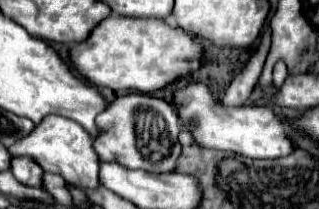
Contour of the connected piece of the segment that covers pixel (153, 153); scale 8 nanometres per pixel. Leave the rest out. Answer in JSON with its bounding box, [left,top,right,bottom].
[94,94,182,174]

